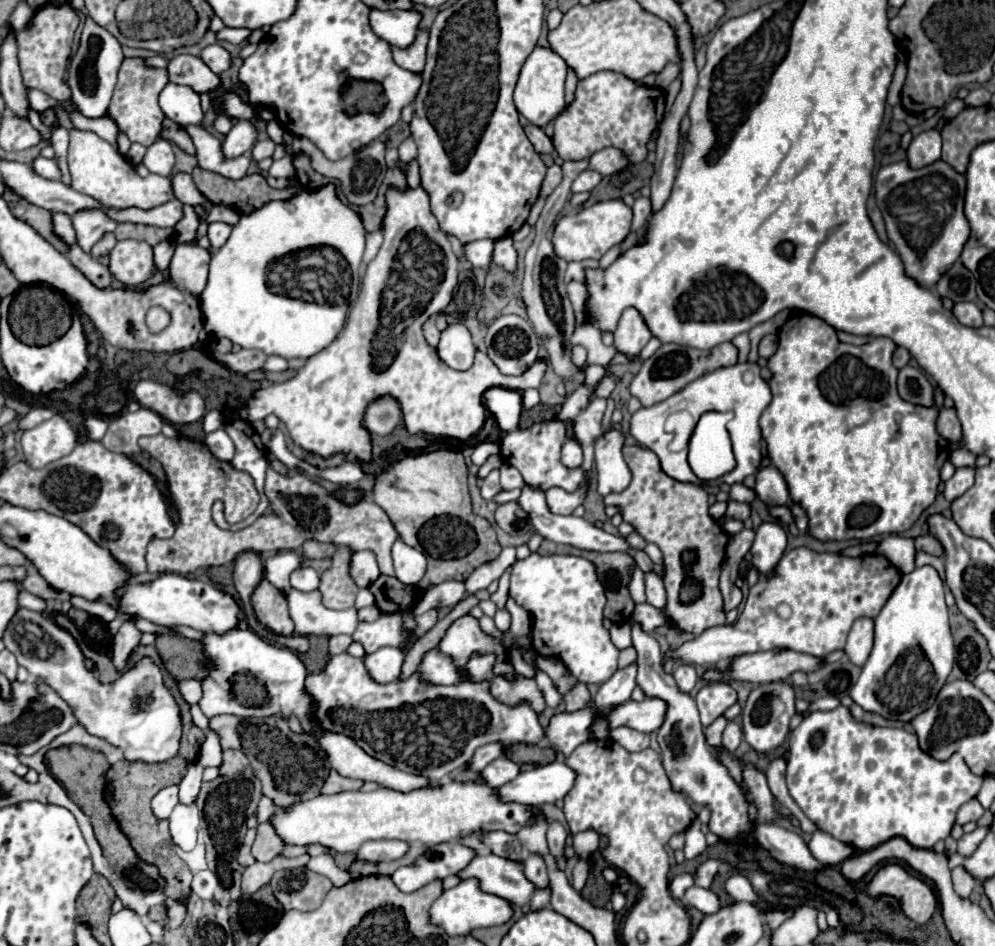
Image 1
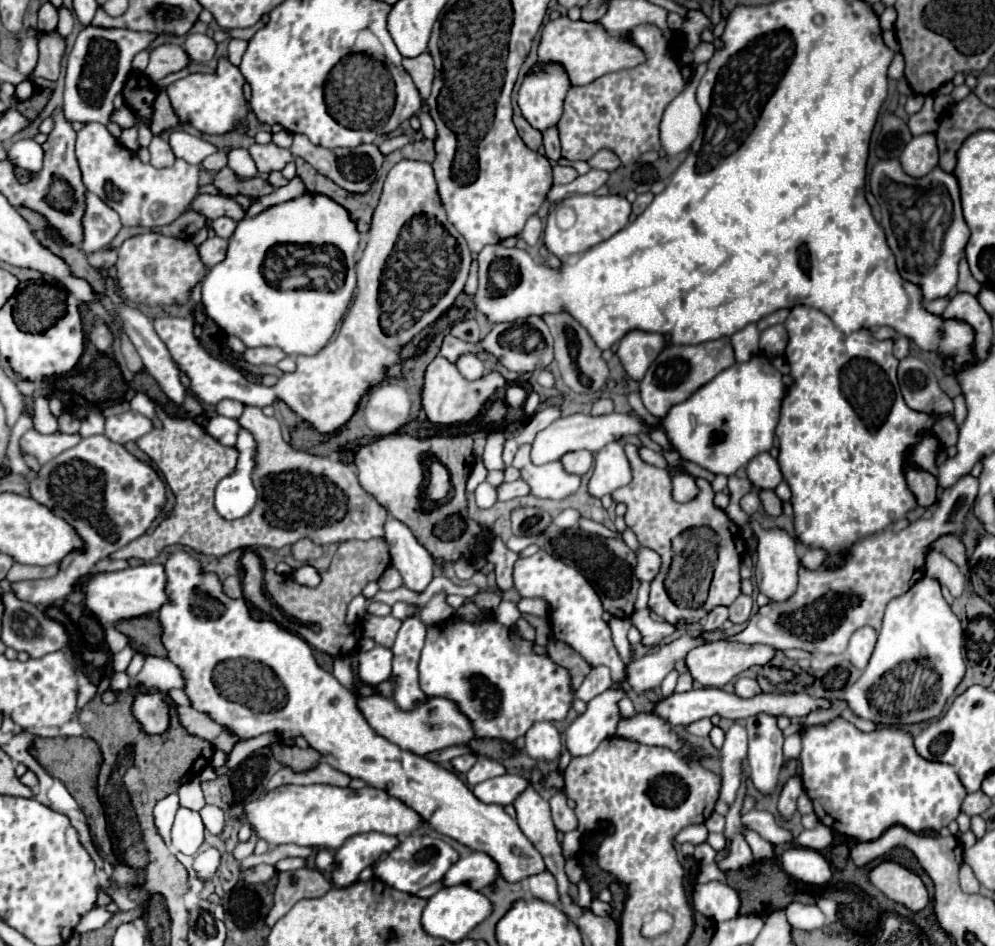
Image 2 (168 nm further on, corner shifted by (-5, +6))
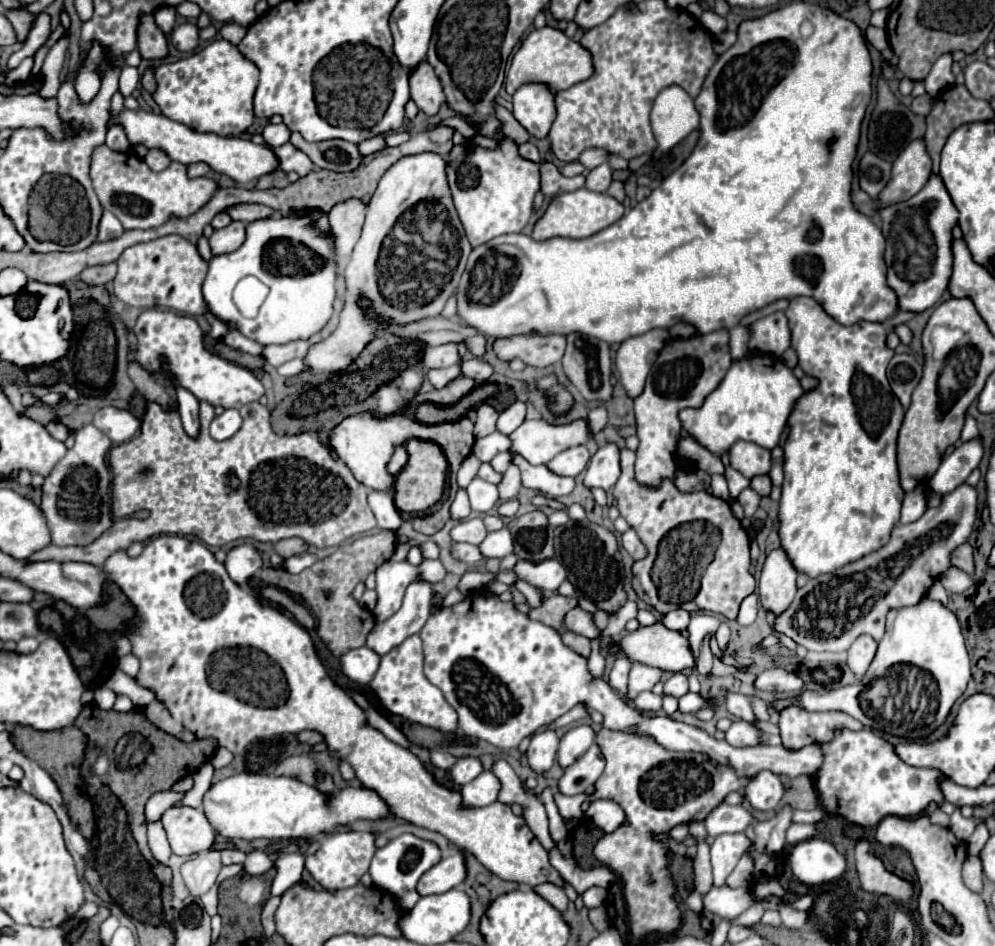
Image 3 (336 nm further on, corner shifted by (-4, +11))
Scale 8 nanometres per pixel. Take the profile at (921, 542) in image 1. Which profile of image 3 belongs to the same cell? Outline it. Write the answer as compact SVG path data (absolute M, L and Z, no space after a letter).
M963 543L961 547L957 547L957 549L953 551L953 555L951 555L951 563L953 563L957 569L973 575L973 573L975 573L975 567L973 567L973 547L971 547L969 543Z

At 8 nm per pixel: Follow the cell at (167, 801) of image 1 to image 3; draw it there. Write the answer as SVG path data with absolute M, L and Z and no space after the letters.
M149 823L149 849L155 857L155 861L159 861L161 865L167 865L169 857L171 857L171 847L167 843L167 835L163 831L163 825L157 823Z

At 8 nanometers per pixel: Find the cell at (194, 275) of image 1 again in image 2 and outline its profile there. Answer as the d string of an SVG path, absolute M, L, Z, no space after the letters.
M214 236L198 246L198 254L200 254L200 260L204 262L204 266L210 270L212 266L216 266L218 262L224 260L226 248L228 248L228 240Z

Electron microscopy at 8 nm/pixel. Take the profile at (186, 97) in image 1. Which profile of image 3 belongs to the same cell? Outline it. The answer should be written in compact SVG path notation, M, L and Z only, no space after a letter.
M225 39L213 41L191 57L159 65L155 79L157 89L153 101L161 113L195 131L231 137L241 135L253 123L253 97L259 83L259 69Z

